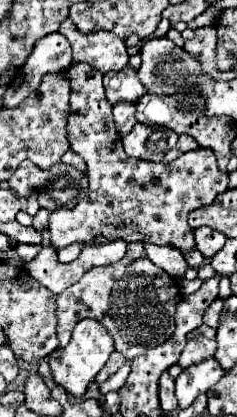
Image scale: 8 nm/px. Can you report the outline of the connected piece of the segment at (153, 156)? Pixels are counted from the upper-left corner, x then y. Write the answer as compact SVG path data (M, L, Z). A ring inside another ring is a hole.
M138 123L126 137L122 137L124 151L130 157L144 161L162 161L176 145L178 135L166 127L148 127Z

